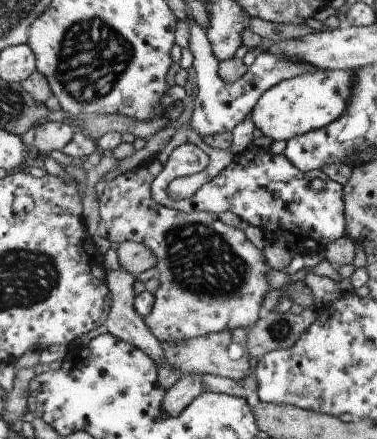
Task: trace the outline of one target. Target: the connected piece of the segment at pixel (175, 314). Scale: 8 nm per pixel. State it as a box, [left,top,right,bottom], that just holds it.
[97,125,271,344]

